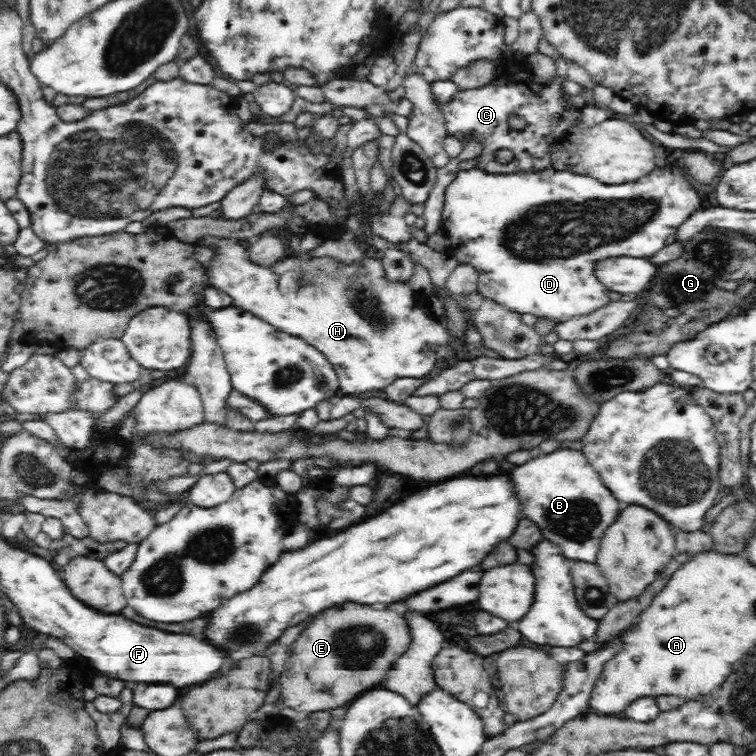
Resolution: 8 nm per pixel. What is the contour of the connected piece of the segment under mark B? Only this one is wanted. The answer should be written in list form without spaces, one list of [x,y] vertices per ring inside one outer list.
[[[556,450],[532,458],[510,472],[510,482],[522,512],[540,528],[544,539],[559,544],[563,555],[571,561],[595,562],[604,529],[615,519],[622,504],[604,486],[581,450]]]

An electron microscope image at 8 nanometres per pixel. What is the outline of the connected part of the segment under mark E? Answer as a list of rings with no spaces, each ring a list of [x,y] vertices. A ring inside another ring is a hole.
[[[340,604],[336,608],[328,608],[316,620],[312,620],[292,644],[288,666],[278,682],[282,692],[280,701],[286,707],[308,713],[346,707],[348,700],[354,700],[360,692],[366,692],[374,684],[386,680],[384,670],[392,666],[396,658],[400,658],[400,652],[406,652],[408,640],[408,626],[394,610],[372,608],[364,604]]]

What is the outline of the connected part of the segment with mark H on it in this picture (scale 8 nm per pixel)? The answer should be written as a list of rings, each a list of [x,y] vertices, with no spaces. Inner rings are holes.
[[[202,235],[195,243],[212,250],[212,258],[205,263],[208,283],[213,288],[228,294],[234,306],[240,306],[264,322],[298,336],[308,345],[316,348],[333,366],[339,380],[339,390],[345,394],[364,394],[366,391],[375,395],[397,378],[426,378],[432,370],[444,367],[454,368],[465,361],[478,358],[476,352],[487,348],[481,330],[476,322],[471,323],[468,333],[470,356],[461,358],[459,348],[450,339],[450,330],[440,322],[426,315],[425,309],[417,304],[417,296],[408,283],[388,283],[384,279],[381,257],[377,254],[367,255],[360,264],[345,264],[336,258],[294,257],[288,256],[272,270],[260,270],[246,256],[246,248],[237,240],[216,235]]]

